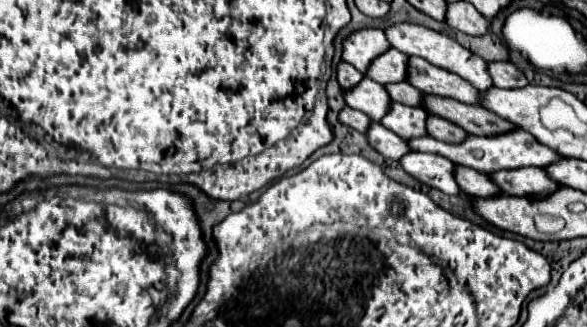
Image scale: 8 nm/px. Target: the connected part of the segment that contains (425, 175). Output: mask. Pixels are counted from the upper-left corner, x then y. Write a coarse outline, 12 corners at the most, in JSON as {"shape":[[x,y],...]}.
{"shape":[[411,151],[403,169],[421,183],[459,195],[455,165],[439,155]]}

